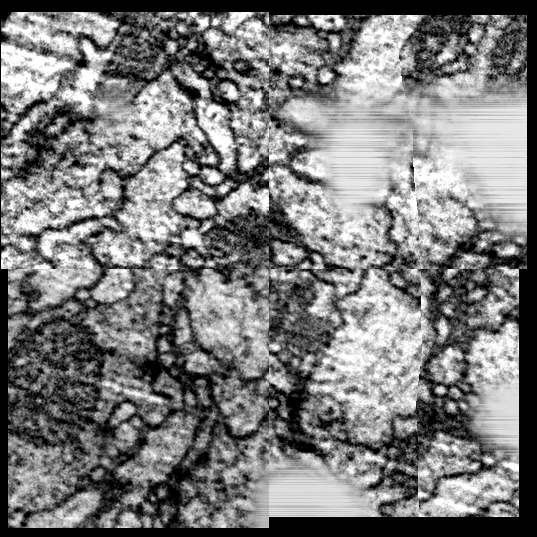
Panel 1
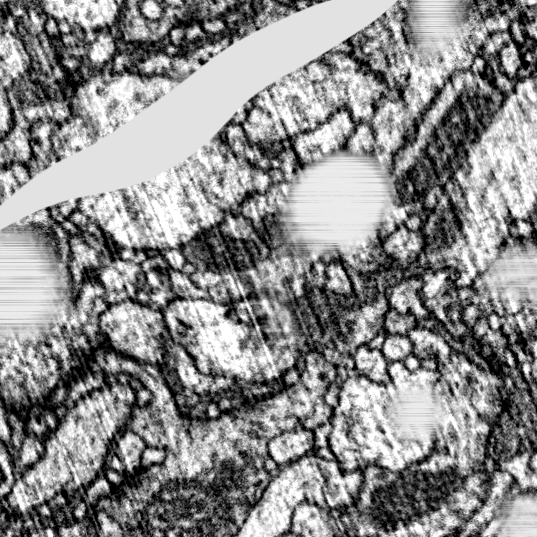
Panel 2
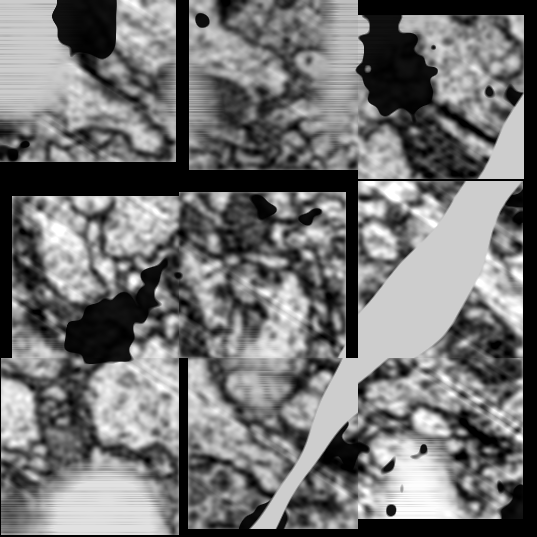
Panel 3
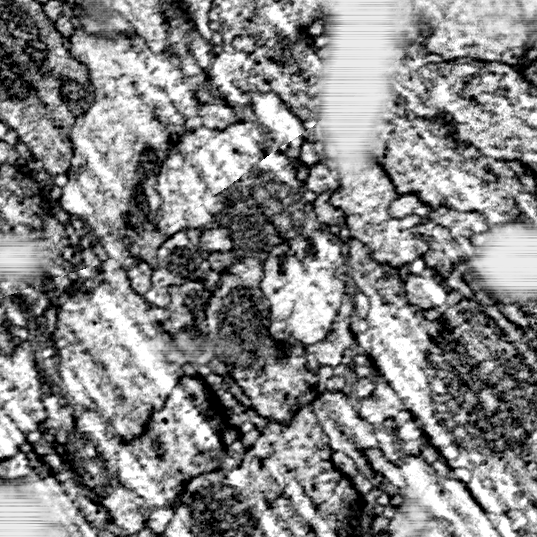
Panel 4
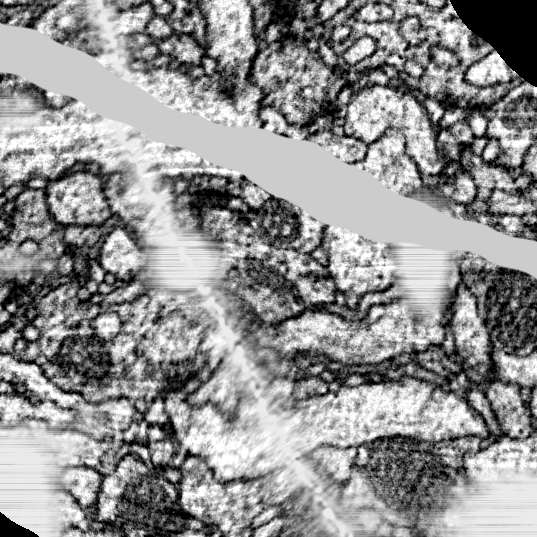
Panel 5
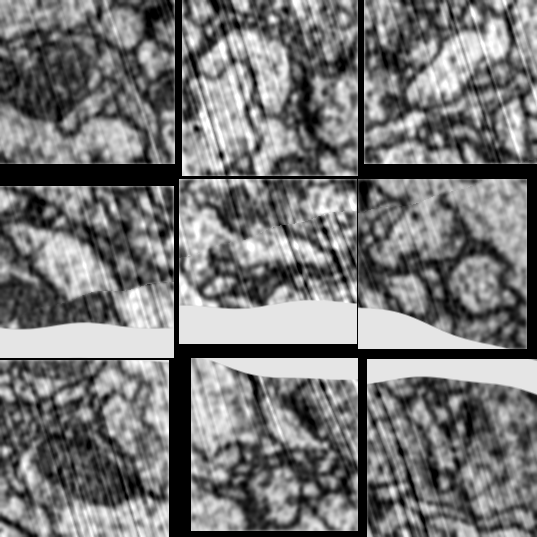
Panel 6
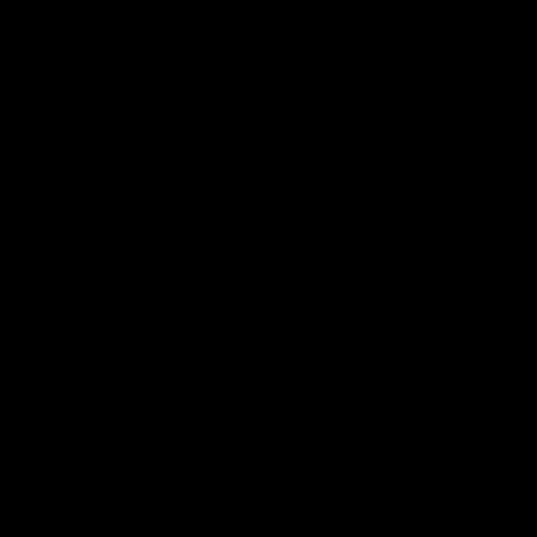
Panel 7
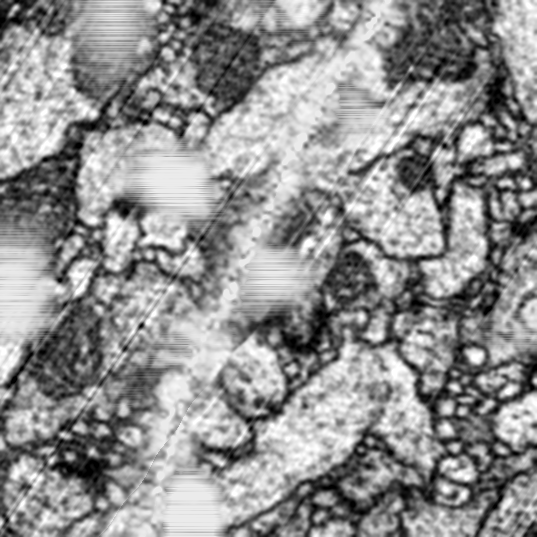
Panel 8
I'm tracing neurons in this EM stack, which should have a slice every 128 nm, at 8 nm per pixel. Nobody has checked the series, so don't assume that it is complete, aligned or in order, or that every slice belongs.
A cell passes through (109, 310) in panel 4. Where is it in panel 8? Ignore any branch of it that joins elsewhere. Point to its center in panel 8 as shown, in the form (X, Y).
(366, 392)

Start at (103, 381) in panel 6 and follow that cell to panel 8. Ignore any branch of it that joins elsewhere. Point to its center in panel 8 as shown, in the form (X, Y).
(196, 125)

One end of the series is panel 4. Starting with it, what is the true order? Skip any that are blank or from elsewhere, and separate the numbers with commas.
4, 1, 2, 3, 8, 5, 6

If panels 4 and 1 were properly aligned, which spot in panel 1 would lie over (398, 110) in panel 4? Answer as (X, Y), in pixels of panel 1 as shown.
(124, 129)

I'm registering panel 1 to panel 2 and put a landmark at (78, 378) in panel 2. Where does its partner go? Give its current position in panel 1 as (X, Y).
(185, 475)

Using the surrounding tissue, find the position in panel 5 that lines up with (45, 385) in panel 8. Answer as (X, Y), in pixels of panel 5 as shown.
(40, 359)

